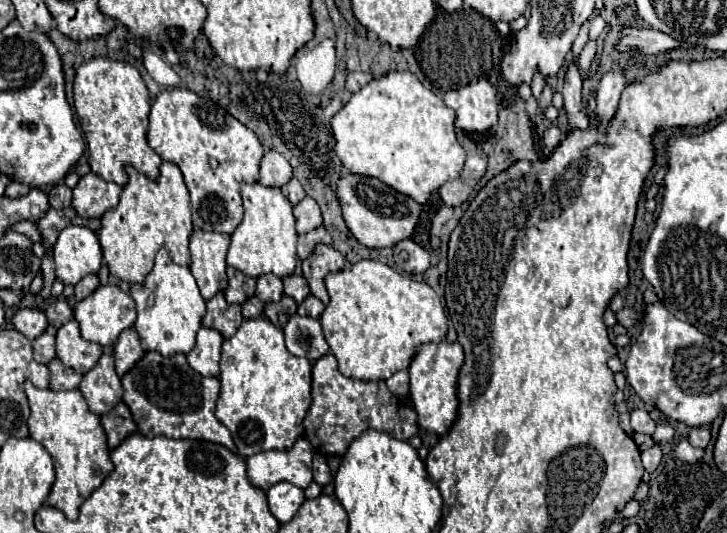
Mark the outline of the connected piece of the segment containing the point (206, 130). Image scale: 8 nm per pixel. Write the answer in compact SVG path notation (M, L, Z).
M186 88L160 92L150 110L150 148L168 162L174 162L186 180L192 200L194 228L232 234L244 218L240 184L258 182L258 164L264 148L256 134L230 116L212 100L204 100Z

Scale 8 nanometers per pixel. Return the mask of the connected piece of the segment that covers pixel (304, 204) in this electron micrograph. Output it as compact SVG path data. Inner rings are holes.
M306 196L296 208L294 208L294 216L296 216L296 230L298 234L306 234L318 226L322 226L322 214L320 214L320 206Z

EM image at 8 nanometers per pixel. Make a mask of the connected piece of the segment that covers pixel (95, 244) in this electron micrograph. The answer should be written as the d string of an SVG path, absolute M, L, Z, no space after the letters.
M68 226L54 244L56 278L62 284L76 286L84 276L98 274L102 266L102 248L96 232L86 226Z

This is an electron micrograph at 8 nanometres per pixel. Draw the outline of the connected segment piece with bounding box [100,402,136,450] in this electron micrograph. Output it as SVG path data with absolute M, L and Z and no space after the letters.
M120 402L114 410L110 410L108 414L104 414L102 418L102 426L106 430L108 436L108 446L114 450L124 438L128 438L130 434L136 432L136 422L128 410L128 406L124 402Z

